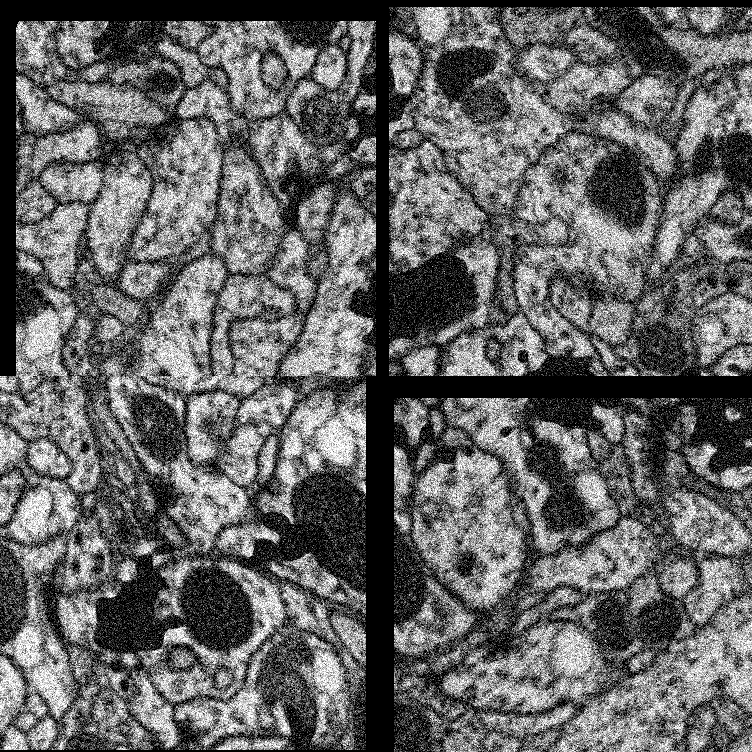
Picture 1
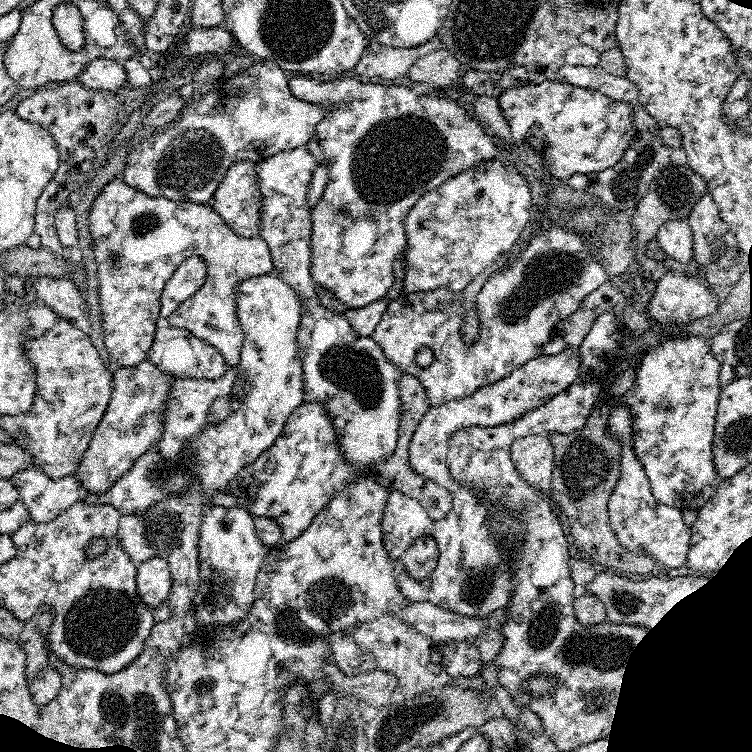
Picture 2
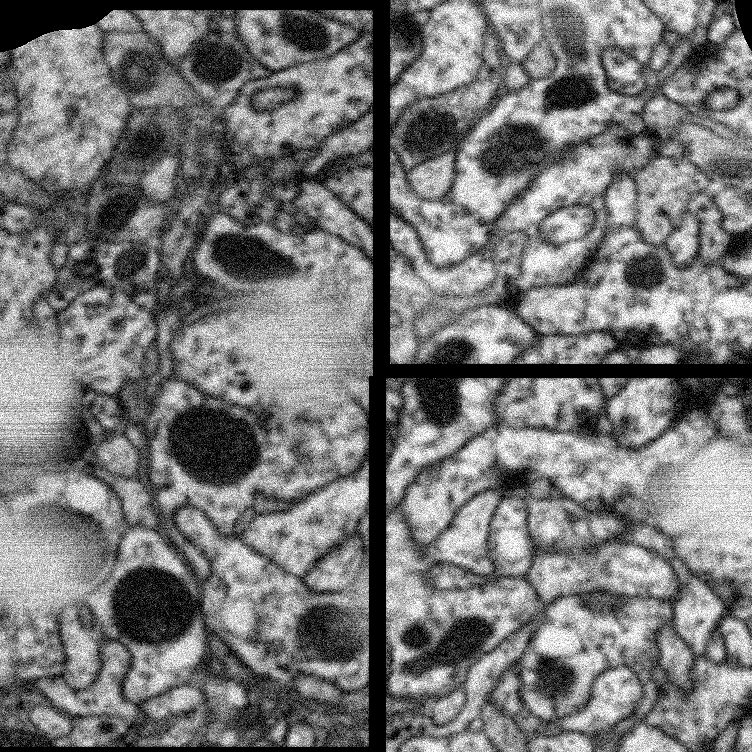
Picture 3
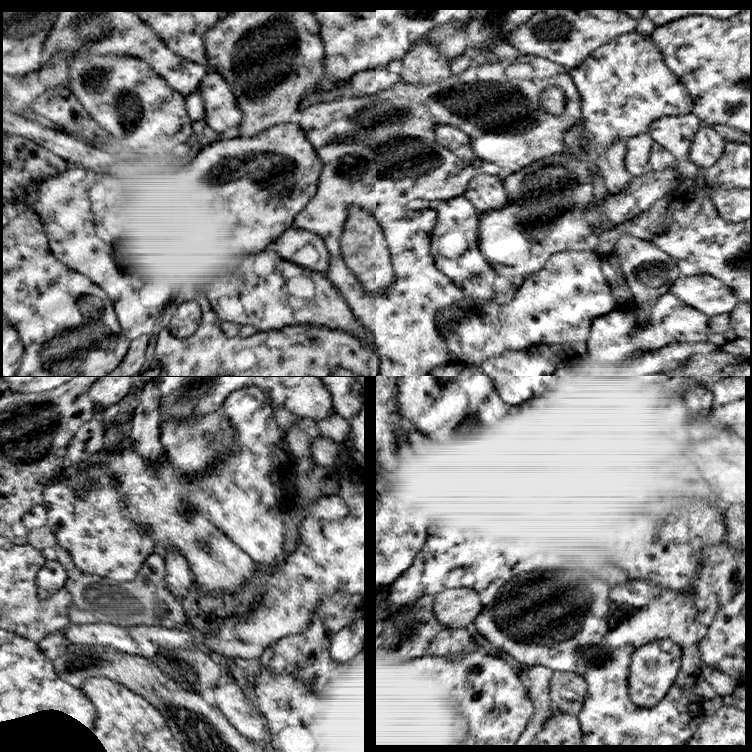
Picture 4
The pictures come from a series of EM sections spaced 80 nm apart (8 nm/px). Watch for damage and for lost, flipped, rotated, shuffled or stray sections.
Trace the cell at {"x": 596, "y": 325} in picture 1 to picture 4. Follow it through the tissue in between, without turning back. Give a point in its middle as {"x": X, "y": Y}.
{"x": 456, "y": 606}

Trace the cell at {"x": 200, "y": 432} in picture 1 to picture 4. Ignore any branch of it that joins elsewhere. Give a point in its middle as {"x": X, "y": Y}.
{"x": 298, "y": 247}

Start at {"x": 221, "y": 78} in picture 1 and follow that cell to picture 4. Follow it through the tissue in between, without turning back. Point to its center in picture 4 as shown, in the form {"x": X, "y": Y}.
{"x": 673, "y": 133}

